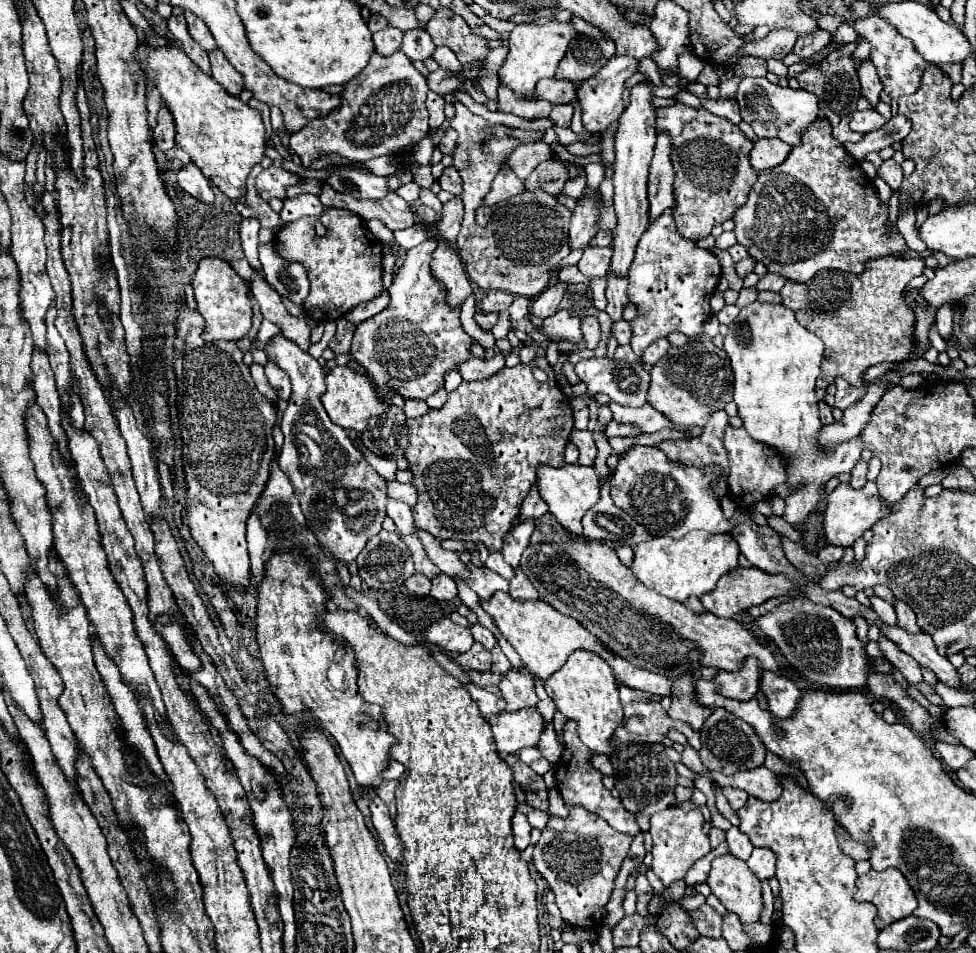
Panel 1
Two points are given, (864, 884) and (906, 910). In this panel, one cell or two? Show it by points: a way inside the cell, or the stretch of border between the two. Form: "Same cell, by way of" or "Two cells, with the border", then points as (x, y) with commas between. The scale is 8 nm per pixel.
Same cell, by way of (876, 883), (888, 892)

